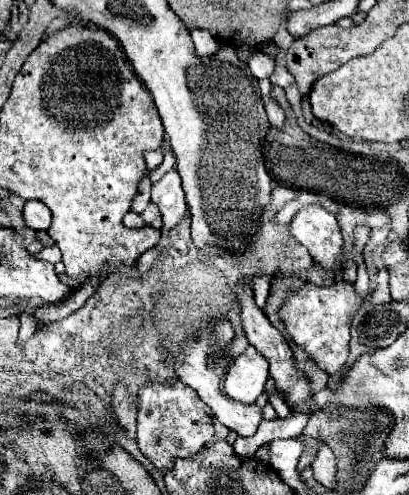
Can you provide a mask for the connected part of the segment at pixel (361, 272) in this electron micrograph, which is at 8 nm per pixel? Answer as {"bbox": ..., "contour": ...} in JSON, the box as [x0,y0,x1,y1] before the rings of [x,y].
{"bbox":[354,261,369,298],"contour":[[[363,261],[357,266],[357,279],[354,283],[354,288],[357,294],[363,298],[369,295],[369,276]]]}

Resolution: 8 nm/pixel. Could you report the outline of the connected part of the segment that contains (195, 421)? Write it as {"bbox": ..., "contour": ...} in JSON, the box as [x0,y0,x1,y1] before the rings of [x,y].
{"bbox":[137,382,213,472],"contour":[[[183,382],[145,384],[139,388],[137,404],[137,444],[145,458],[153,462],[159,472],[171,470],[175,458],[189,458],[213,440],[211,408]]]}

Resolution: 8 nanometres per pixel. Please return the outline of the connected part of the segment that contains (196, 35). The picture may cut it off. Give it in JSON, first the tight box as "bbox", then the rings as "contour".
{"bbox":[191,30,219,56],"contour":[[[193,30],[191,38],[195,42],[195,50],[197,50],[199,56],[211,56],[211,54],[215,54],[219,50],[217,40],[205,30]]]}

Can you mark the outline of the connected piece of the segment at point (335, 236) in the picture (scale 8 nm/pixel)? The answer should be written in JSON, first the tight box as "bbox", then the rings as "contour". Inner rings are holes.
{"bbox":[291,204,345,272],"contour":[[[317,204],[305,206],[295,214],[291,222],[291,234],[325,270],[337,272],[339,264],[345,260],[343,236],[337,218]]]}

